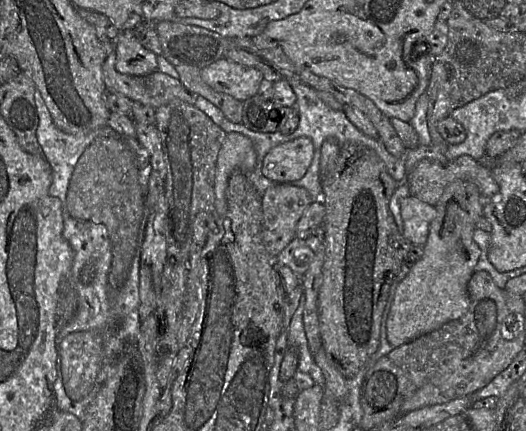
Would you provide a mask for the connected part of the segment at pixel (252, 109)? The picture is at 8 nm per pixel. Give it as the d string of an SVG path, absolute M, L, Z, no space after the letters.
M255 95L243 101L242 124L254 132L274 133L280 131L285 122L296 113L296 107L280 106L275 104L272 100L263 101Z

